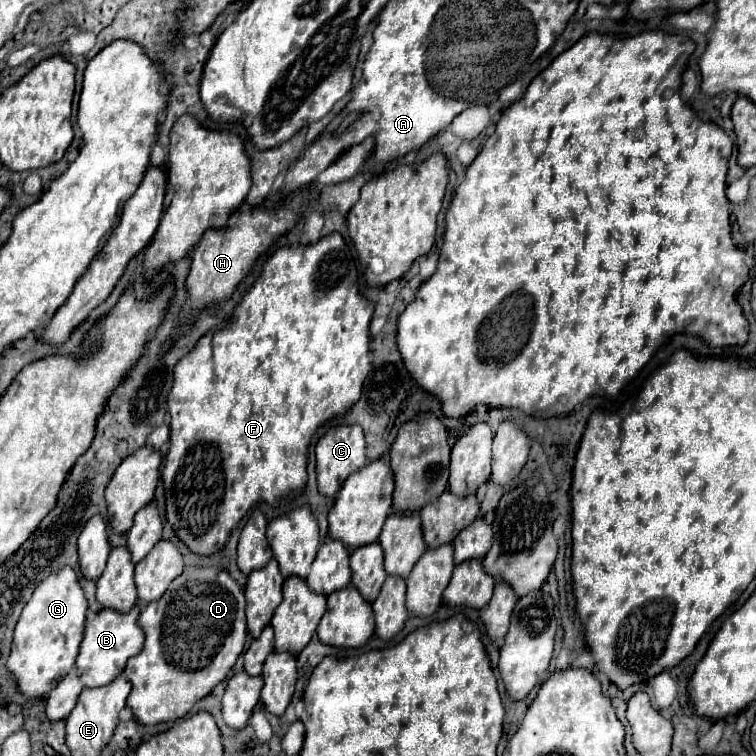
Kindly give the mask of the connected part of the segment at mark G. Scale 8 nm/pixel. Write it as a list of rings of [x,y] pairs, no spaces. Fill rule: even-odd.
[[[71,566],[53,570],[53,574],[37,584],[37,590],[33,590],[33,596],[25,604],[15,626],[11,654],[7,660],[7,668],[13,672],[19,690],[27,698],[45,698],[59,680],[73,670],[79,644],[83,640],[85,614],[87,598]]]

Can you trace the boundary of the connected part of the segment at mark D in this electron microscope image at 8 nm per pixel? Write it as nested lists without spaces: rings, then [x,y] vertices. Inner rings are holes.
[[[189,566],[159,600],[147,604],[141,610],[139,626],[145,632],[145,646],[137,656],[129,658],[123,670],[123,674],[131,682],[131,694],[127,696],[127,706],[133,710],[133,716],[143,724],[177,720],[183,718],[199,698],[207,696],[217,682],[225,680],[237,656],[243,652],[247,636],[245,596],[241,586],[231,578],[229,572],[219,570],[215,566],[207,568]]]

